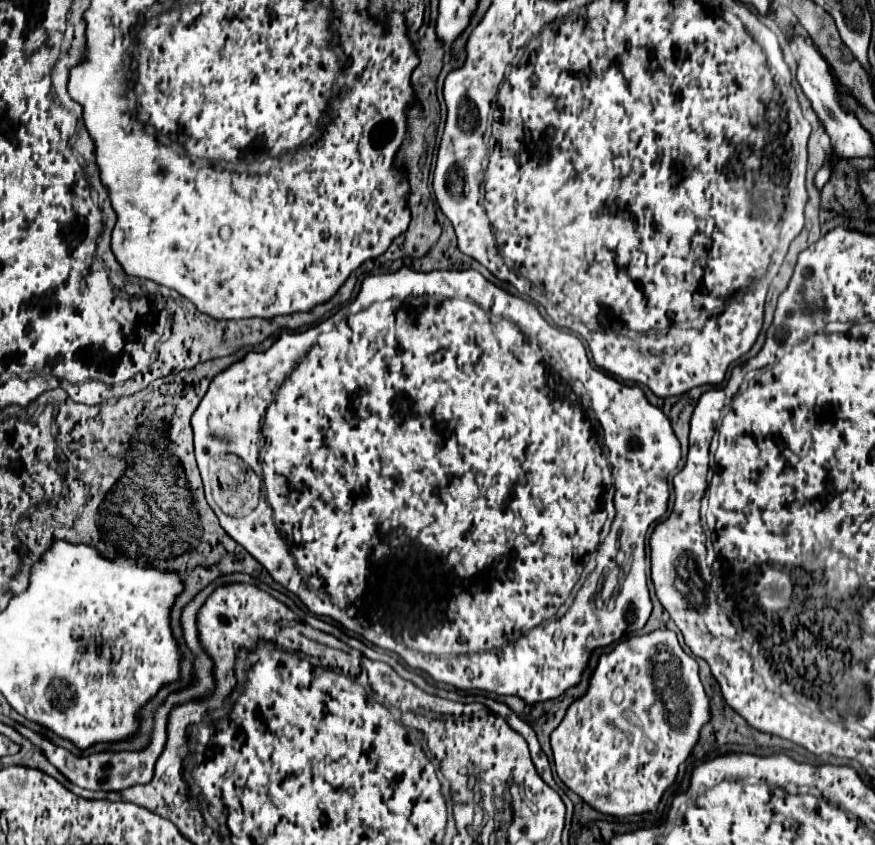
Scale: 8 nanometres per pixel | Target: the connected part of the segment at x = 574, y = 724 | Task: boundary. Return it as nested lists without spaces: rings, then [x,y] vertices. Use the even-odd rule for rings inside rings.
[[[657,629],[631,637],[609,655],[599,657],[589,691],[567,709],[563,721],[551,733],[555,771],[573,793],[605,815],[625,817],[655,811],[665,789],[673,785],[677,767],[689,757],[701,727],[709,719],[709,699],[699,681],[697,661],[681,649],[677,635],[669,629]]]

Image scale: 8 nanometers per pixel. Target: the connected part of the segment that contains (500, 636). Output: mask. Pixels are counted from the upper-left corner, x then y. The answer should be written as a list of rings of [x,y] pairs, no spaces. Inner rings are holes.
[[[401,269],[393,275],[365,279],[357,299],[325,323],[309,327],[303,333],[281,333],[269,349],[249,351],[241,361],[217,373],[191,417],[191,427],[205,497],[225,533],[235,537],[235,541],[267,569],[273,581],[295,593],[313,615],[331,617],[341,627],[365,637],[377,647],[397,653],[411,669],[425,671],[433,681],[447,683],[461,691],[479,689],[497,695],[517,695],[527,703],[557,699],[581,681],[595,649],[607,647],[623,635],[643,629],[651,615],[645,575],[645,535],[649,525],[667,511],[667,475],[681,459],[679,441],[669,419],[647,401],[637,385],[623,385],[595,369],[589,363],[583,343],[573,333],[549,325],[533,303],[507,293],[477,271],[419,273]],[[249,447],[255,447],[253,461],[257,461],[261,471],[271,517],[261,517],[261,511],[245,517],[231,517],[219,511],[219,505],[211,497],[207,471],[211,457],[221,453],[247,457]],[[611,495],[617,513],[609,535],[613,535],[619,551],[625,553],[625,577],[617,593],[615,609],[591,611],[583,617],[557,617],[559,607],[567,601],[571,587],[579,579],[581,559],[597,549],[599,523],[603,523],[603,515],[607,515],[605,503]]]

